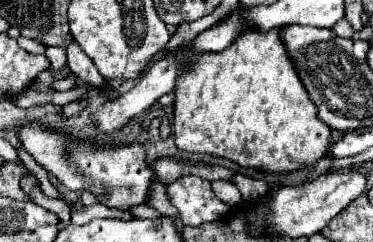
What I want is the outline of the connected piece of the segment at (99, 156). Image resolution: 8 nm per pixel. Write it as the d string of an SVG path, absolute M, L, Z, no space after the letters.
M38 123L26 125L20 133L20 141L24 149L48 171L52 171L68 189L76 191L92 191L94 195L102 197L102 203L120 211L126 211L132 205L142 205L146 201L146 193L152 185L152 169L144 161L144 149L134 145L120 145L120 147L94 147L68 141L66 137L42 129Z

